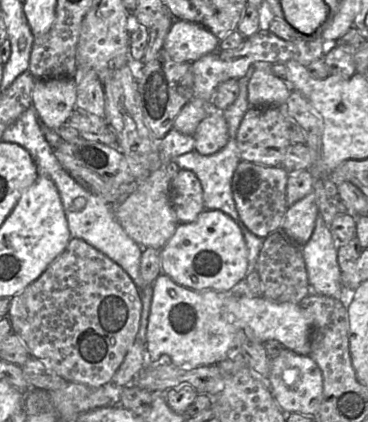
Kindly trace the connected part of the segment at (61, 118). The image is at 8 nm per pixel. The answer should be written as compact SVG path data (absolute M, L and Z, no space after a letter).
M73 77L35 80L32 107L39 120L54 130L66 122L76 107L77 90Z

